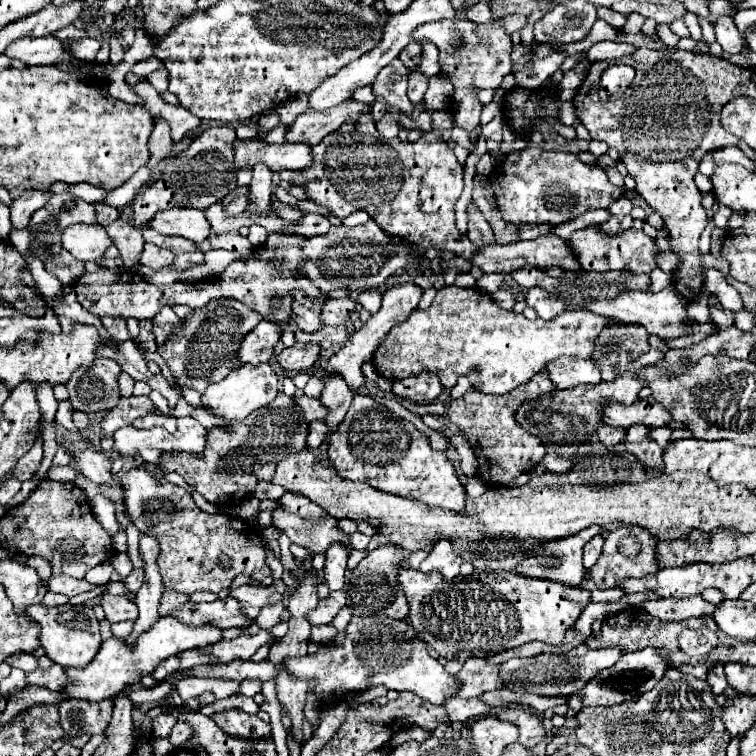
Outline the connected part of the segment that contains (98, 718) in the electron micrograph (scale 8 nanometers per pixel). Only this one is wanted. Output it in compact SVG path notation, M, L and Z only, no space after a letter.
M111 698L99 703L65 700L59 704L60 724L67 736L103 734L111 722L113 706Z

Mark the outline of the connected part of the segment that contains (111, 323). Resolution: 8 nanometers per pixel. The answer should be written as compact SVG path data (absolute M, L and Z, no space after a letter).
M103 318L101 320L103 326L107 328L107 332L117 340L117 342L125 342L129 338L129 330L125 320L115 320L115 318Z

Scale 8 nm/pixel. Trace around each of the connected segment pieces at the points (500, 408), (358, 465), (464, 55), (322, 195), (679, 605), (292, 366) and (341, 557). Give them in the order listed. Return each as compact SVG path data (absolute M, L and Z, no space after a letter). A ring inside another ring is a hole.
M543 368L527 384L507 394L495 396L495 394L483 394L477 390L469 390L461 398L451 400L447 408L447 418L455 422L459 432L467 438L477 458L477 476L487 486L507 486L515 482L523 472L529 472L543 460L543 454L547 454L543 442L519 426L519 422L515 420L515 412L519 410L519 404L527 400L537 400L539 396L549 396L555 390L557 390L555 384L551 384L547 370Z
M355 394L343 424L329 438L329 458L345 480L365 482L377 490L459 514L465 510L465 488L447 454L433 450L429 436L419 432L411 422L395 414L389 416L389 410L371 396Z
M453 18L453 20L437 20L437 22L427 22L419 26L413 32L415 42L425 42L431 40L439 48L439 64L441 72L447 74L455 86L453 100L457 102L455 110L455 124L463 128L473 142L477 142L475 130L479 128L479 114L481 114L481 102L477 96L471 92L473 88L499 88L501 80L505 74L511 72L511 38L509 34L497 26L495 22L487 24L473 24L469 20ZM465 40L465 44L461 44Z
M369 112L355 122L341 124L313 148L313 166L305 168L307 196L321 206L327 206L335 216L347 218L355 210L365 210L369 216L393 236L417 244L419 248L449 250L459 258L471 260L479 248L471 244L467 234L459 234L455 226L455 202L461 196L464 168L457 162L453 150L433 132L423 134L417 142L401 142L399 138L385 140L379 136Z
M691 596L691 598L659 598L653 602L641 604L651 616L663 620L663 622L679 622L687 620L693 616L713 616L715 606L705 602L701 596Z
M297 342L291 348L285 348L279 356L277 362L287 368L287 370L295 370L295 372L303 372L303 370L311 370L313 364L317 362L321 354L321 346L319 344L301 344Z
M331 544L329 550L325 552L325 568L323 568L323 576L325 576L325 584L329 586L329 590L341 590L345 584L345 564L347 564L347 548L341 544Z

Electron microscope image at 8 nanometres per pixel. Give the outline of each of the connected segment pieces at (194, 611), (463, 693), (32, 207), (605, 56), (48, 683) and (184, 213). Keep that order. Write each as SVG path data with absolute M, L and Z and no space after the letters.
M227 596L225 600L215 600L211 604L191 604L187 602L181 610L173 612L175 618L187 622L187 624L215 624L223 630L227 628L239 628L245 626L249 616L243 616L243 610L239 608L239 600Z
M469 658L463 664L463 668L465 670L461 670L461 674L459 674L463 688L459 688L459 692L455 692L455 696L459 696L459 698L481 696L483 692L499 690L503 686L503 680L499 678L499 666L491 666L481 658Z
M27 190L23 192L23 196L19 196L17 200L11 202L9 210L11 210L11 224L15 228L27 228L31 214L39 208L43 208L43 204L47 204L47 200L51 198L51 192L35 192L35 190Z
M597 42L589 48L587 52L587 58L591 62L597 62L597 60L613 60L613 58L619 58L619 56L625 56L625 54L631 54L635 48L631 44L615 44L615 42Z
M53 664L49 670L37 668L35 672L29 672L27 674L27 682L43 686L47 690L59 690L59 688L63 688L63 684L67 684L67 676L65 676L63 666Z
M169 208L157 212L151 220L151 228L165 236L183 236L191 242L203 242L209 236L209 220L195 208Z

